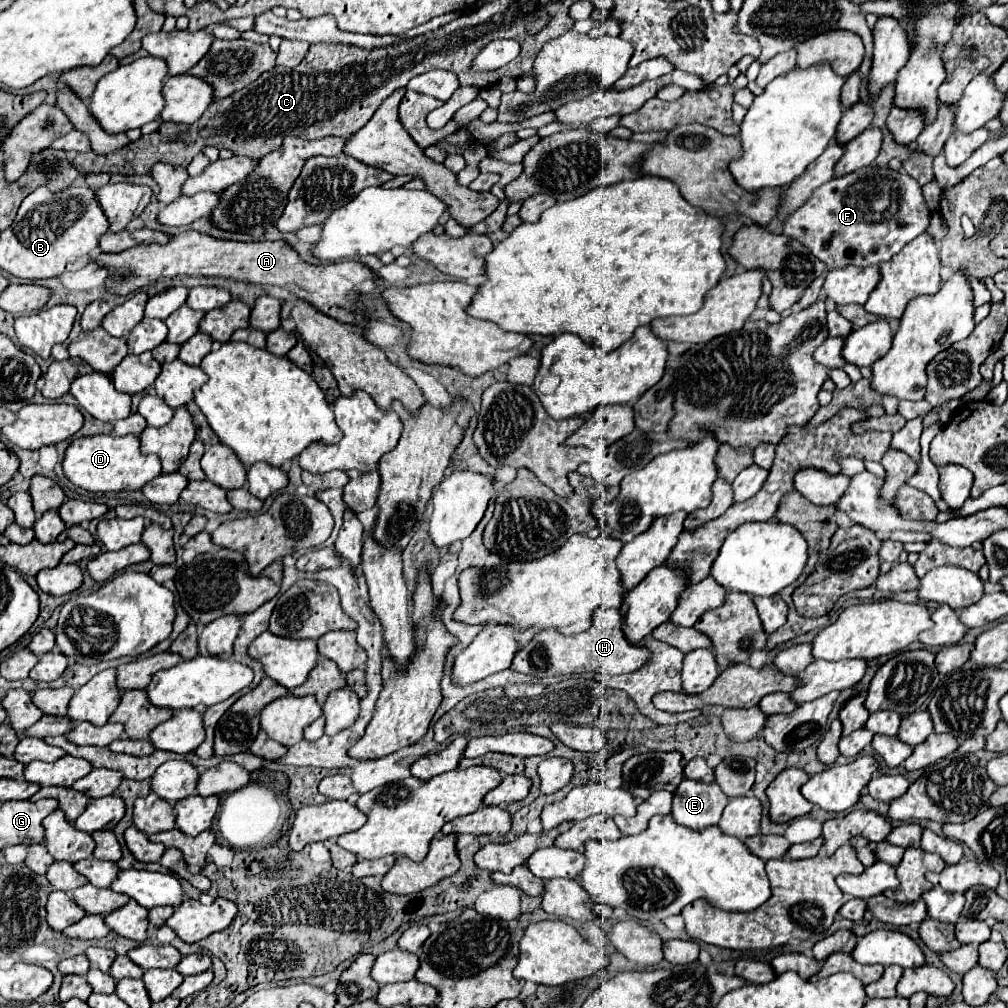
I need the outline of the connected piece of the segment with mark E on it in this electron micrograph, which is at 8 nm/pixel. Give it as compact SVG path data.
M684 779L674 791L672 817L676 819L676 823L692 831L702 831L706 827L718 825L726 803L728 797L714 781L700 783Z

